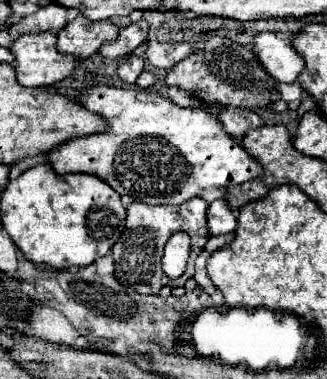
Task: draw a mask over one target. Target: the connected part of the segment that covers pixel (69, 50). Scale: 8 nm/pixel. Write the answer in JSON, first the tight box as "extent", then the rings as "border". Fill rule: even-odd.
{"extent":[57,16,119,60],"border":[[[75,16],[73,22],[63,26],[57,34],[57,50],[65,54],[75,54],[85,60],[99,50],[107,40],[115,40],[119,28],[111,20],[91,22],[85,16]]]}

